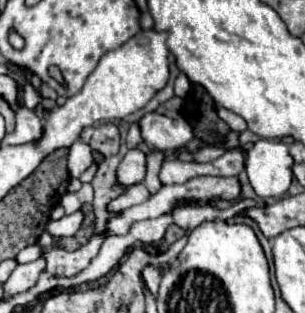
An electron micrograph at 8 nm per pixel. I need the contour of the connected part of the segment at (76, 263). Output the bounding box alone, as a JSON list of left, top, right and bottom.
[17,234,107,278]

